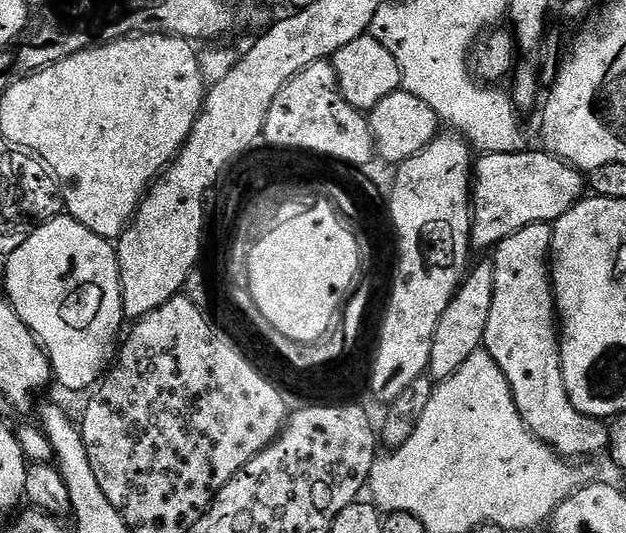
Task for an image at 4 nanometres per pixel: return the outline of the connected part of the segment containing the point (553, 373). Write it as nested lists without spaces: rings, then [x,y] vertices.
[[[548,223],[524,225],[512,233],[492,251],[494,265],[494,292],[492,309],[488,313],[488,325],[482,338],[484,350],[500,365],[504,377],[514,394],[516,409],[524,425],[540,441],[544,441],[557,455],[567,461],[579,461],[589,455],[598,455],[610,446],[610,432],[600,419],[580,413],[568,397],[568,389],[562,376],[562,348],[560,346],[560,323],[556,318],[554,289],[550,282],[550,246],[553,226]]]

